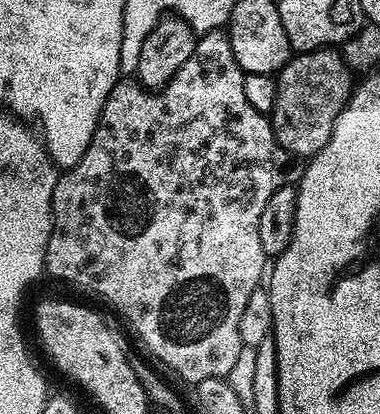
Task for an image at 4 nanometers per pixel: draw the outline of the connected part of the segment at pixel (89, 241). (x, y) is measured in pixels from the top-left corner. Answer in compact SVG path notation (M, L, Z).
M215 29L211 33L202 34L196 40L193 55L185 59L185 67L181 67L181 71L177 71L177 75L169 79L164 89L152 91L144 89L138 80L121 79L105 99L105 107L99 116L99 126L85 155L81 155L78 163L72 169L66 170L53 187L51 234L43 260L46 272L52 273L59 281L80 285L81 288L104 297L135 328L135 333L143 340L144 347L160 361L158 364L168 365L181 380L191 381L190 383L214 377L228 378L237 355L244 347L239 334L241 315L245 312L245 303L249 303L249 295L253 295L253 291L260 288L265 277L265 266L269 261L261 251L261 238L257 232L261 211L265 203L269 203L273 191L288 184L290 177L287 176L291 173L291 161L293 162L292 154L288 153L285 147L281 147L281 143L275 138L268 114L257 111L257 107L251 106L249 99L245 99L244 76L233 55L231 40L223 29Z

